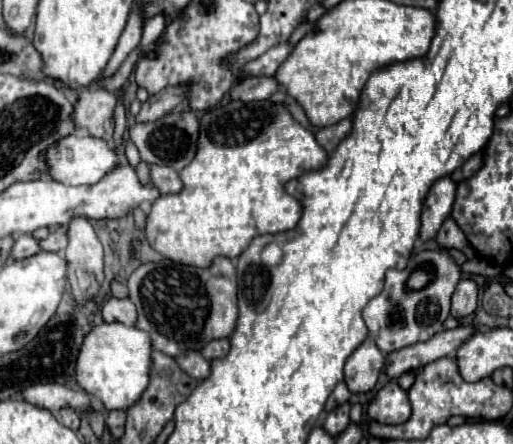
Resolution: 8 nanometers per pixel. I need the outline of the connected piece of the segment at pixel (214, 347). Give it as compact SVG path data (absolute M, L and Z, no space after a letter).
M217 339L217 341L209 341L205 343L205 347L201 349L201 355L205 359L217 359L217 357L225 357L229 353L229 339Z

